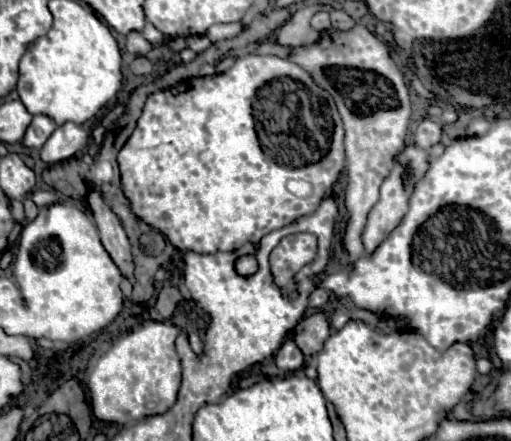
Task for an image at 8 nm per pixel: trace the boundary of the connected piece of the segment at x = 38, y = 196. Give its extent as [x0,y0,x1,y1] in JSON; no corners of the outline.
[30,190,58,208]

